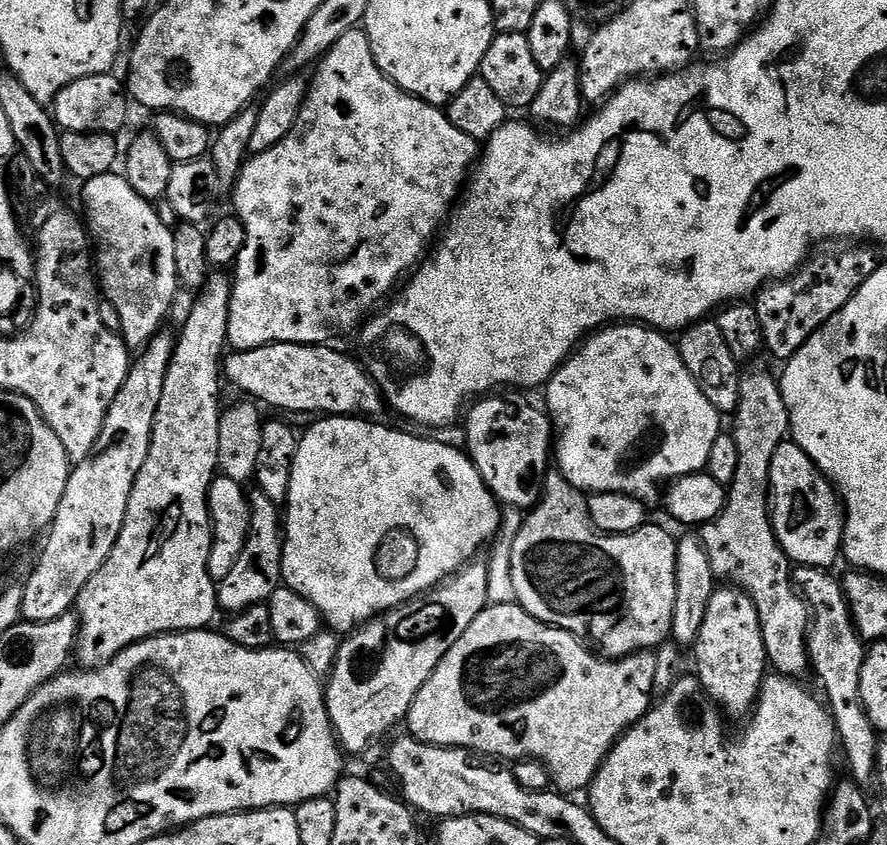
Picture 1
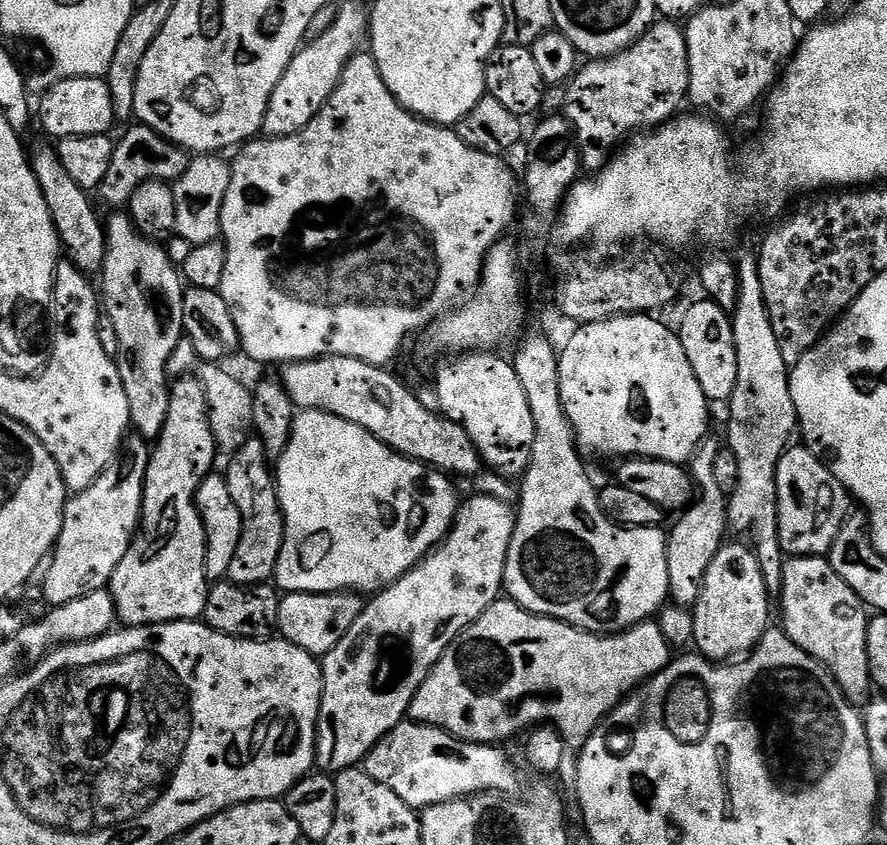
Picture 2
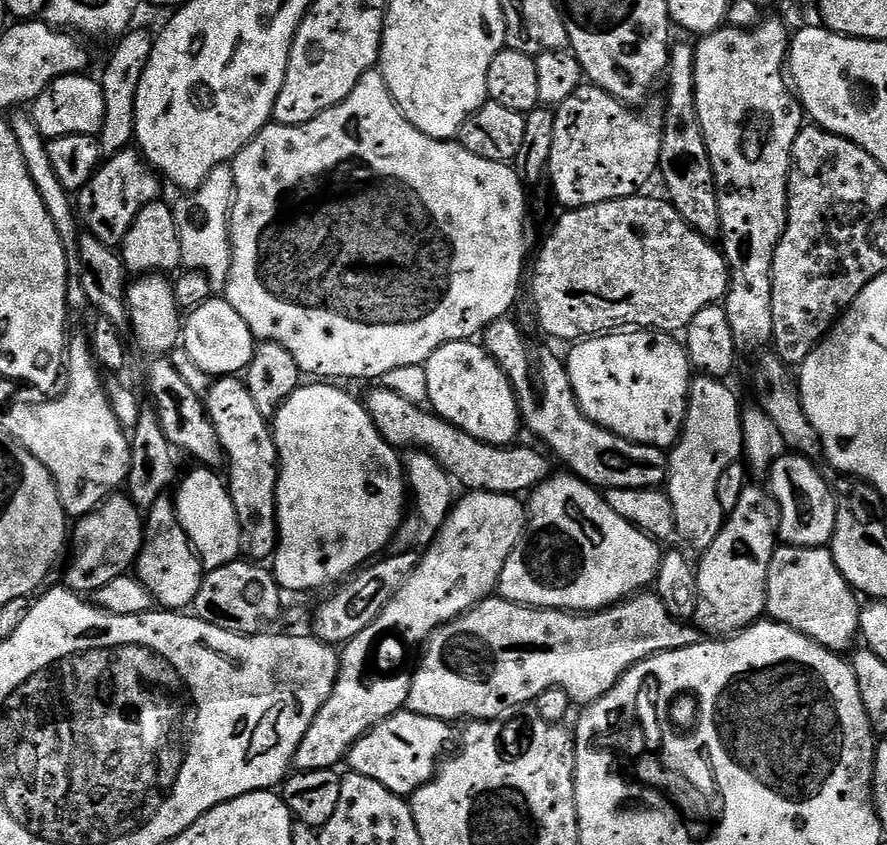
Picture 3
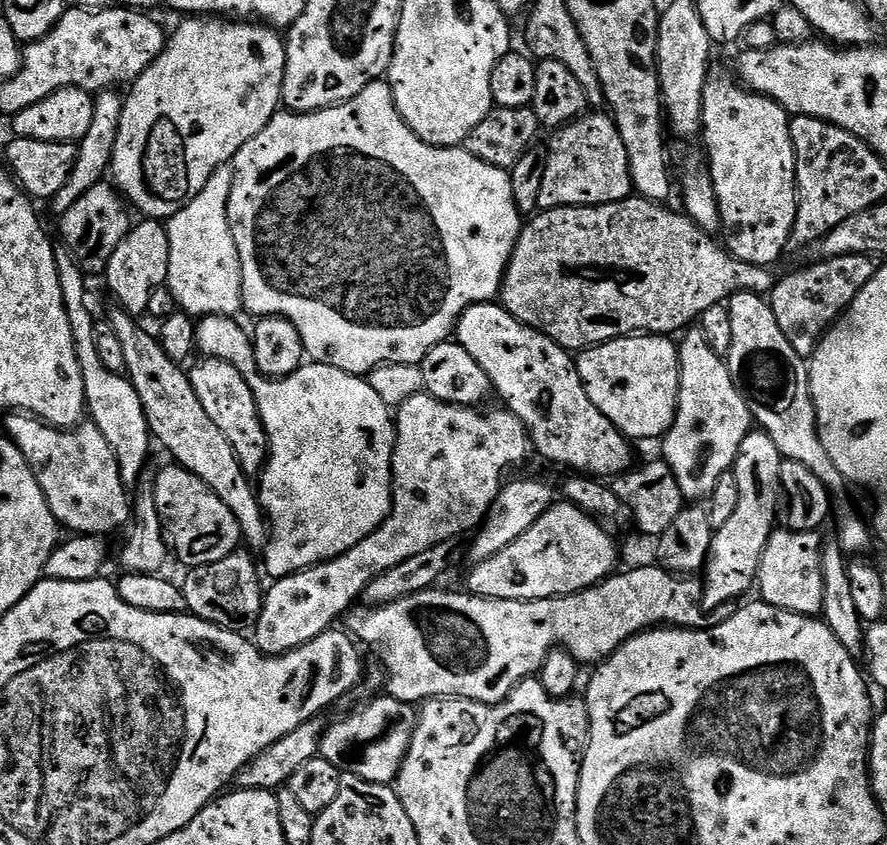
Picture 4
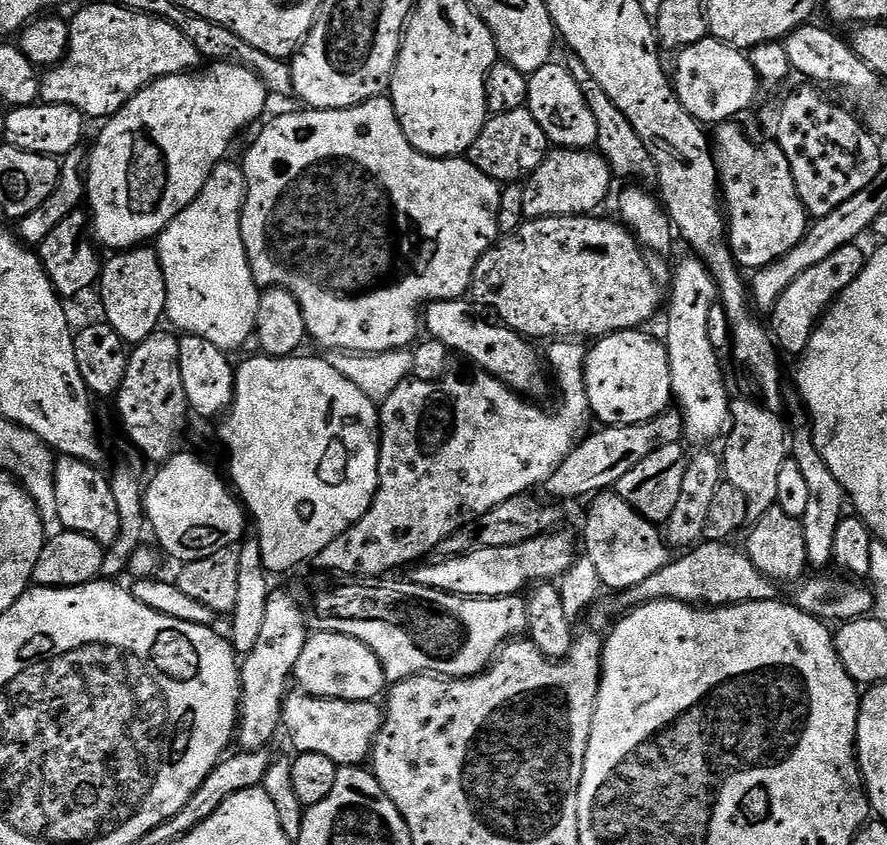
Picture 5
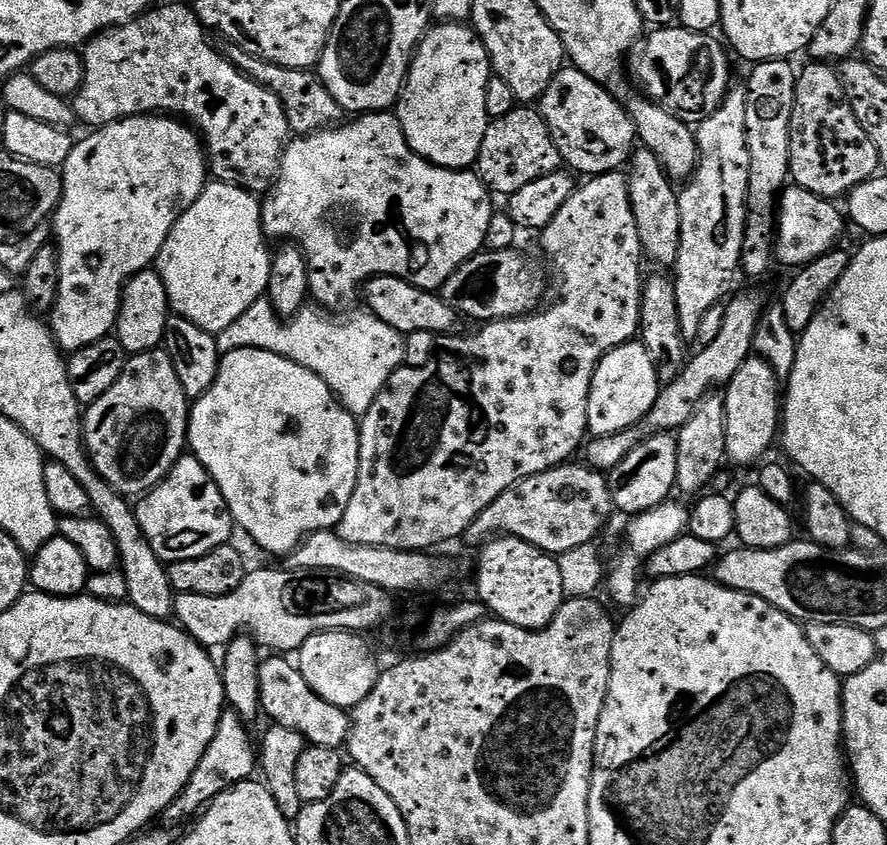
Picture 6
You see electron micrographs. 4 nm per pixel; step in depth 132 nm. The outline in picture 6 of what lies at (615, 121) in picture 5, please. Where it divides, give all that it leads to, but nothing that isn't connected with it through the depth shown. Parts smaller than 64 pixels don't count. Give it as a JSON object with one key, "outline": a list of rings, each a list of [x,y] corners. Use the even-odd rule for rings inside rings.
{"outline":[[[643,146],[633,151],[626,175],[630,204],[634,210],[634,222],[638,226],[638,238],[642,242],[645,257],[649,261],[652,259],[660,267],[657,269],[675,269],[678,246],[682,242],[682,210],[677,185],[660,165],[655,154]]]}

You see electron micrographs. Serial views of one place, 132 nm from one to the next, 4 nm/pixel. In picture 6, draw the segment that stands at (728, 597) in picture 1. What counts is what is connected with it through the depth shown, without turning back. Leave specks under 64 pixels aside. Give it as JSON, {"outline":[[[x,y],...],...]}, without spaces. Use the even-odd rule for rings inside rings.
{"outline":[[[751,355],[734,374],[734,378],[723,389],[724,409],[726,410],[726,446],[728,447],[727,459],[736,464],[756,464],[772,448],[772,443],[777,443],[778,437],[782,432],[782,384],[781,377],[777,376],[767,361],[761,356]]]}

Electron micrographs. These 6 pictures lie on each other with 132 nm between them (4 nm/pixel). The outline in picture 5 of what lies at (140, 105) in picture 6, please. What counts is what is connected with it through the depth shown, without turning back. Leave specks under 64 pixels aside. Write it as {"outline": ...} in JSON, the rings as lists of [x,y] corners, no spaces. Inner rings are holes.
{"outline":[[[112,2],[112,4],[88,4],[76,17],[71,17],[70,42],[68,43],[68,52],[64,55],[64,61],[43,73],[40,81],[40,100],[46,104],[74,106],[85,118],[92,118],[92,116],[107,118],[113,116],[122,106],[126,106],[126,102],[130,102],[130,98],[134,98],[134,94],[141,92],[147,84],[153,84],[155,80],[160,80],[163,76],[177,76],[183,72],[193,71],[199,65],[196,63],[201,63],[201,60],[200,51],[194,46],[194,42],[190,42],[190,38],[186,38],[186,34],[182,34],[182,30],[178,30],[178,26],[174,26],[170,22],[159,20],[157,16],[147,16],[141,12],[123,8],[118,2]]]}

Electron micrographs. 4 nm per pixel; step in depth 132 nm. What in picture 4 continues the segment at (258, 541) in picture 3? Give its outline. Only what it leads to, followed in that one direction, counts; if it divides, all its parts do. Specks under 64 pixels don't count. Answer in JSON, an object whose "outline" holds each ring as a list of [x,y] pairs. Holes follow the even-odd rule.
{"outline":[[[204,358],[199,362],[201,364],[190,372],[198,402],[202,402],[210,422],[214,422],[214,426],[218,426],[222,434],[226,434],[226,442],[230,442],[244,473],[249,478],[259,477],[268,462],[268,435],[246,378],[242,378],[242,374],[238,374],[238,370],[234,370],[234,366],[230,366],[230,362],[225,360]]]}

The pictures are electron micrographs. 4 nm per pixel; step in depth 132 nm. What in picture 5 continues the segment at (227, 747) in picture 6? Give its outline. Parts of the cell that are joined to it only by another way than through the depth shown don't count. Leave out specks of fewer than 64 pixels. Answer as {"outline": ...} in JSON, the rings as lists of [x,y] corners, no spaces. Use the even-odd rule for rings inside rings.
{"outline":[[[273,591],[268,598],[266,618],[258,646],[243,657],[240,664],[240,714],[238,717],[238,744],[246,752],[267,749],[268,743],[282,728],[284,701],[289,695],[288,680],[293,679],[298,658],[306,646],[310,629],[306,623],[306,612],[288,592]]]}

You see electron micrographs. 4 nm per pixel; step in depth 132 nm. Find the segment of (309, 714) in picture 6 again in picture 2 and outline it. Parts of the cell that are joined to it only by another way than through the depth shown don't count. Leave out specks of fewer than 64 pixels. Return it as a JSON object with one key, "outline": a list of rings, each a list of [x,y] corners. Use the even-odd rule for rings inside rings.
{"outline":[[[401,722],[368,751],[362,767],[374,782],[394,790],[406,806],[423,810],[466,796],[515,793],[512,791],[520,784],[516,768],[500,750],[491,744],[460,740],[430,724]]]}

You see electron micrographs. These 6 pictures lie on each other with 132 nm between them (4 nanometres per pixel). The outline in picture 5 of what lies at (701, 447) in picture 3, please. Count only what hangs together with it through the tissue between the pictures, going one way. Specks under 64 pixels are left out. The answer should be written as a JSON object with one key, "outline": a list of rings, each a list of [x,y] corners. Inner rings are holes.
{"outline":[[[691,258],[692,260],[684,260],[676,268],[676,281],[672,284],[672,301],[667,301],[666,312],[668,308],[668,340],[666,339],[666,347],[668,350],[668,361],[670,362],[670,382],[672,383],[672,394],[673,397],[678,401],[679,411],[684,414],[684,440],[687,441],[689,445],[692,444],[702,444],[698,446],[712,446],[716,439],[723,437],[727,433],[730,427],[730,421],[732,419],[732,400],[730,395],[728,396],[728,384],[724,381],[724,372],[720,369],[720,360],[722,360],[721,353],[714,350],[714,346],[710,346],[710,310],[712,307],[718,303],[718,293],[716,291],[716,283],[714,278],[710,274],[708,267],[699,260],[699,258]]]}

